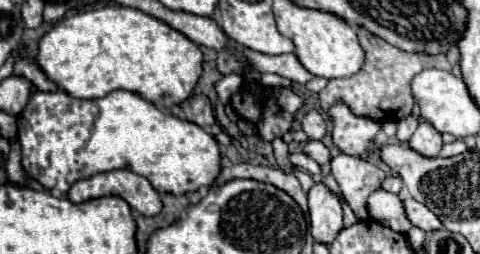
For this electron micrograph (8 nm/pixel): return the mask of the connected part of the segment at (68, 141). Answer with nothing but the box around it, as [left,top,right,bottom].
[18,90,222,194]

